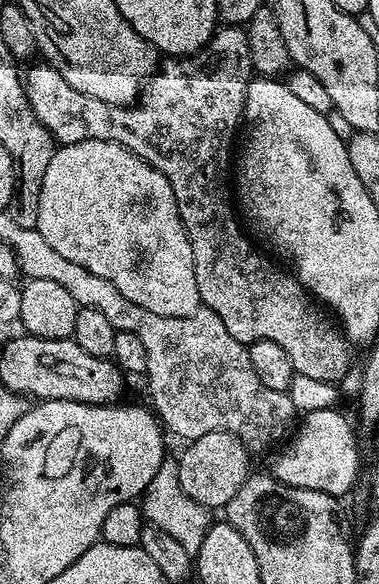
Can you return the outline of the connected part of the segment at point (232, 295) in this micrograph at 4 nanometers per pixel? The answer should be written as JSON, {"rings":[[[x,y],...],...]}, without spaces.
{"rings":[[[225,27],[218,30],[215,41],[210,42],[208,47],[198,51],[196,55],[173,57],[165,62],[145,81],[137,102],[120,107],[107,101],[99,101],[95,97],[87,97],[87,93],[79,93],[79,89],[71,89],[71,85],[63,81],[56,69],[44,61],[38,61],[23,75],[27,101],[35,117],[39,117],[39,121],[51,132],[58,144],[111,141],[115,145],[123,145],[128,151],[135,153],[135,157],[159,169],[159,173],[163,173],[167,181],[171,181],[175,203],[179,205],[179,217],[191,245],[199,297],[202,304],[211,309],[211,313],[219,316],[219,321],[223,321],[227,333],[231,333],[235,341],[246,345],[255,341],[275,341],[275,345],[280,345],[287,352],[287,357],[291,357],[291,365],[296,374],[311,377],[315,381],[340,384],[351,366],[351,344],[346,339],[345,332],[318,306],[296,275],[286,268],[285,272],[283,268],[276,267],[267,256],[260,255],[249,244],[250,236],[241,232],[242,224],[235,210],[235,191],[231,186],[231,160],[235,155],[233,138],[237,135],[237,126],[243,123],[247,89],[254,74],[245,27]]]}

